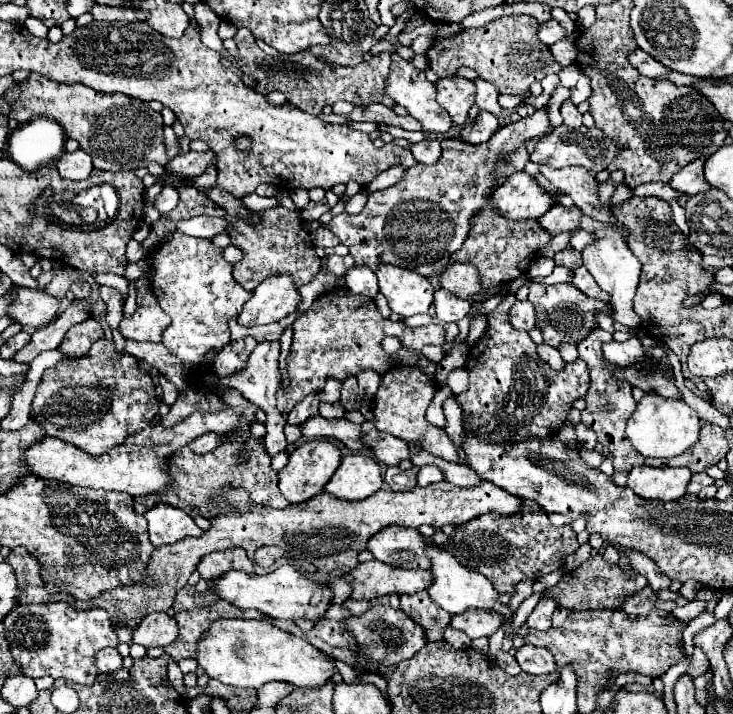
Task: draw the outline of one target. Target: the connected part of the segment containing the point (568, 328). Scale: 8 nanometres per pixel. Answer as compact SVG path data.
M528 282L530 294L528 300L536 306L536 316L538 316L538 324L536 328L542 332L544 342L548 346L560 346L562 342L568 344L578 344L580 338L588 336L588 332L592 328L596 328L596 320L594 314L596 312L606 312L608 314L608 304L604 304L602 300L594 300L588 298L586 294L582 294L574 284L556 284L556 286L546 286L546 284L538 284L538 282Z

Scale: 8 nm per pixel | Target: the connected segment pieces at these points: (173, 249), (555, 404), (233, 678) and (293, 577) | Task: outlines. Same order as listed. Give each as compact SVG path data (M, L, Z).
M175 231L170 242L160 246L154 256L150 258L152 268L154 268L154 280L152 280L152 290L158 298L158 304L162 310L172 318L172 324L164 330L162 344L170 350L172 356L180 358L180 362L194 370L202 364L208 362L208 352L214 350L216 354L222 352L222 348L230 342L230 328L228 322L232 316L240 312L244 302L252 292L244 290L232 276L232 264L228 264L222 258L222 248L214 246L210 239L193 238L184 233Z
M506 294L502 302L488 314L486 334L470 348L466 370L470 388L456 396L456 402L468 414L468 430L490 442L524 442L530 438L556 436L566 422L572 402L588 392L588 364L578 358L566 364L564 372L554 372L536 352L528 332L514 330L508 322L508 310L516 296Z
M218 618L212 622L212 626L198 640L196 662L210 678L242 688L260 688L270 680L290 682L296 688L320 686L326 684L336 672L332 660L304 638L262 620L236 618Z
M284 564L278 566L274 572L258 576L258 574L246 574L240 570L228 570L224 576L212 580L212 590L226 602L234 604L236 608L254 608L270 618L284 618L284 620L296 620L296 618L310 618L318 620L322 618L332 592L326 586L318 586L304 578L300 572L296 572L292 566Z

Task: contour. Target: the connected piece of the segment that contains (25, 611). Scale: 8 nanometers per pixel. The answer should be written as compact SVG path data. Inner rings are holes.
M48 602L48 604L18 604L4 620L6 638L10 640L10 652L14 662L20 666L24 676L40 678L64 678L76 684L92 686L98 676L96 668L96 652L106 646L118 646L116 632L112 628L110 616L102 608L74 610L66 602ZM32 634L34 642L44 642L42 648L24 648L24 636Z

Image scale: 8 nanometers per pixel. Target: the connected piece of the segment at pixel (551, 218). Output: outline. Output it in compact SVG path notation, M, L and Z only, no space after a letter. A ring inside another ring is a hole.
M556 202L544 216L540 216L538 224L550 236L556 236L556 234L562 234L562 232L570 232L570 230L580 226L580 210L576 206L564 208L564 206L560 206Z

